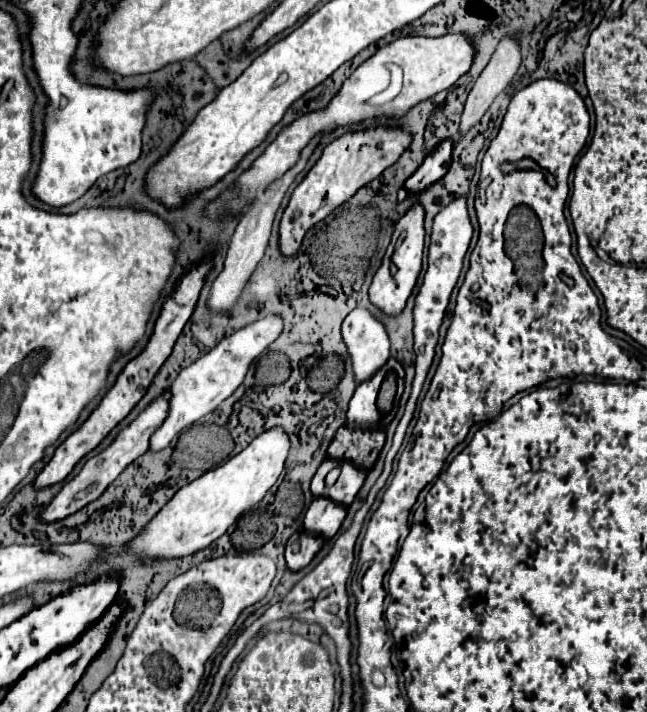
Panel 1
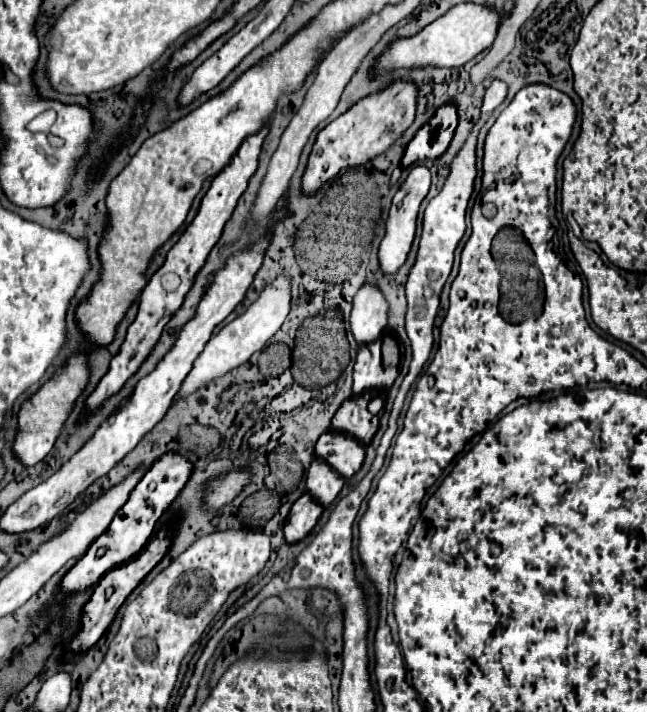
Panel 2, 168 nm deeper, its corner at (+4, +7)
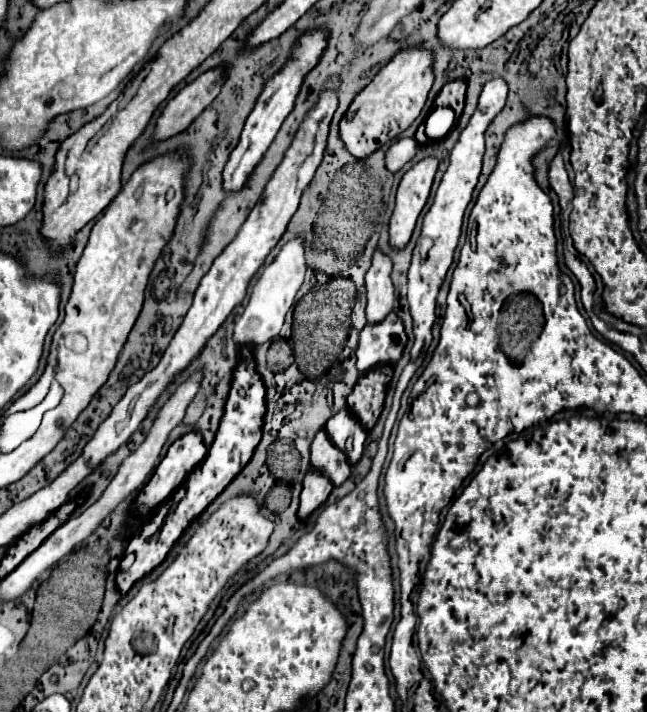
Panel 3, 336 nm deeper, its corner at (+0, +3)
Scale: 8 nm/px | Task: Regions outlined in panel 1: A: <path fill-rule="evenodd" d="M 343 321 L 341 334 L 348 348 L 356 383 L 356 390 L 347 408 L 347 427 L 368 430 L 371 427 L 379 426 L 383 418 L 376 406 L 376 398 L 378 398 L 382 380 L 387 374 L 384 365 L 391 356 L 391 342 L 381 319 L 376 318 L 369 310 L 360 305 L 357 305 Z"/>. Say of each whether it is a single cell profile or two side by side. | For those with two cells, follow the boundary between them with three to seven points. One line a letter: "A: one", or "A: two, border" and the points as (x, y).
A: two, border (383, 367), (369, 378), (356, 385)

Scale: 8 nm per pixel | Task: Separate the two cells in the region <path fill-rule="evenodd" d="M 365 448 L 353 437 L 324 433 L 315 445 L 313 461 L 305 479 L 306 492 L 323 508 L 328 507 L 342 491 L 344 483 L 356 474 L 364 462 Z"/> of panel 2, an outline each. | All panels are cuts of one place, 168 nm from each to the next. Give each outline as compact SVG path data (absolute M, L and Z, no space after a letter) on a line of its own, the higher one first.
M324 433L318 438L313 458L322 460L346 481L356 474L364 462L365 448L353 437Z
M313 458L305 482L306 492L314 501L326 508L336 500L346 480L342 476L338 476L338 473L327 463Z

